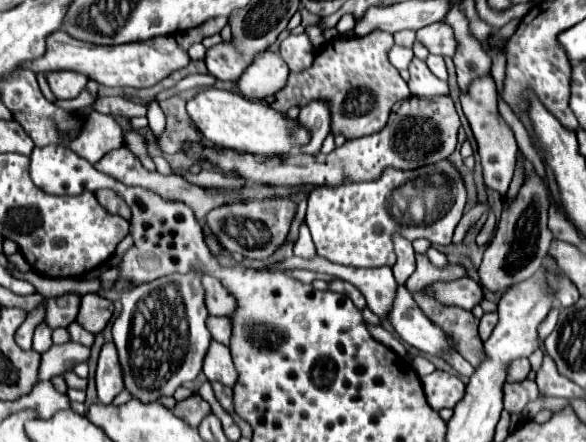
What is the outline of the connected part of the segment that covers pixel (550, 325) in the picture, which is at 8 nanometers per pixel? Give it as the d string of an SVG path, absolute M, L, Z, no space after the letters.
M555 303L555 305L553 305L553 309L547 313L547 317L539 323L537 333L539 333L539 337L541 337L541 339L545 339L545 337L555 329L555 323L557 323L557 315L559 315L559 311L561 311L561 307Z

